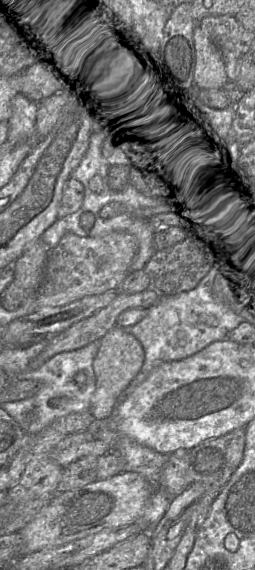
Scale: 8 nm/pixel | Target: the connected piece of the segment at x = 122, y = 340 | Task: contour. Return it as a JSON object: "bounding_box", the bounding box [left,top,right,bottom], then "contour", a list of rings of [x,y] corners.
{"bounding_box":[88,325,144,420],"contour":[[[117,325],[99,340],[98,351],[93,359],[96,389],[88,410],[94,420],[109,418],[113,415],[116,405],[125,396],[129,384],[141,370],[144,359],[144,349],[139,340]]]}

